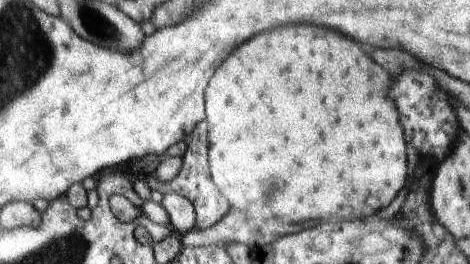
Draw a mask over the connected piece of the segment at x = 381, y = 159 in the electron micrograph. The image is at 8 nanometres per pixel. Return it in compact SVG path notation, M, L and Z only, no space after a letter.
M288 24L284 28L276 28L276 30L270 30L270 32L262 32L260 36L256 36L256 40L248 40L248 44L244 44L244 48L236 48L236 56L232 56L232 60L228 60L228 64L224 64L224 68L220 68L220 72L216 72L216 80L212 80L212 88L208 88L208 120L205 120L210 124L210 148L208 151L208 160L210 161L209 171L211 179L214 184L219 188L219 191L224 195L224 198L230 202L232 209L244 212L246 215L252 218L270 219L270 214L274 218L280 218L280 222L306 222L306 220L318 220L318 218L328 218L330 214L342 214L344 218L352 220L356 216L366 216L366 212L376 212L380 208L386 208L396 196L398 192L404 188L406 180L408 180L408 162L406 162L406 142L404 142L404 132L402 132L402 126L400 126L400 120L398 120L398 110L396 110L396 104L394 100L388 98L390 94L390 80L388 80L388 72L382 70L374 60L370 60L362 48L350 40L348 36L344 34L338 34L334 30L326 30L326 28L318 28L318 26L306 26L306 24Z

